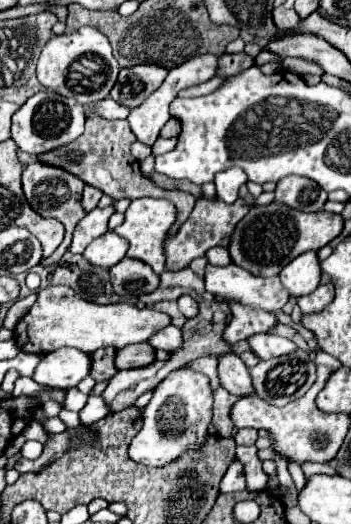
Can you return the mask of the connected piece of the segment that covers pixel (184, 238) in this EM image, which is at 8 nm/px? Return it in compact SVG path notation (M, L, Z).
M263 192L259 198L253 200L253 204L247 204L243 198L239 198L237 202L233 204L225 204L221 200L197 200L195 202L195 208L191 212L191 216L187 218L187 222L177 230L177 234L169 234L165 238L165 258L167 258L167 270L171 272L177 272L177 270L183 270L191 264L191 260L199 258L199 256L205 256L205 252L213 246L223 246L223 248L229 248L231 244L231 236L233 236L233 230L237 226L237 222L253 208L253 206L265 206L265 204L271 204L273 202L273 192Z

